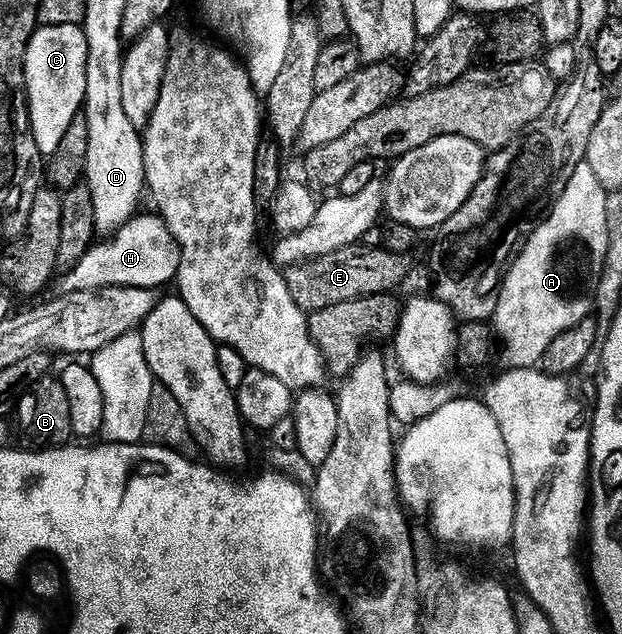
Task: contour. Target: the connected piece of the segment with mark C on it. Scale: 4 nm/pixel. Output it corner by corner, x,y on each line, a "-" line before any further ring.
45,24
34,29
31,41
28,43
27,57
24,58
25,108
31,114
31,133
37,142
37,150
45,158
50,158
57,150
65,132
69,130
69,124
73,121
73,116
83,107
85,86
88,84
88,58
87,34
80,25
49,26

